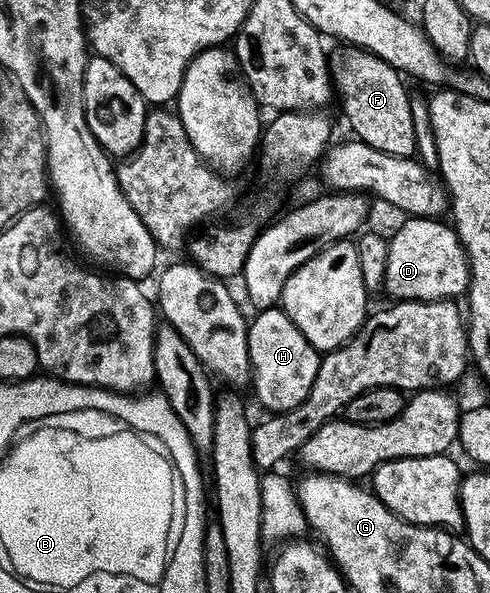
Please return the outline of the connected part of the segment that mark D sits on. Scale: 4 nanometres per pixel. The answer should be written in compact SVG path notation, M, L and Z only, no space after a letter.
M408 216L396 230L396 235L388 238L388 255L384 269L383 289L389 290L396 300L415 300L418 302L437 302L440 298L456 300L468 289L468 257L455 229L447 221L435 218Z

